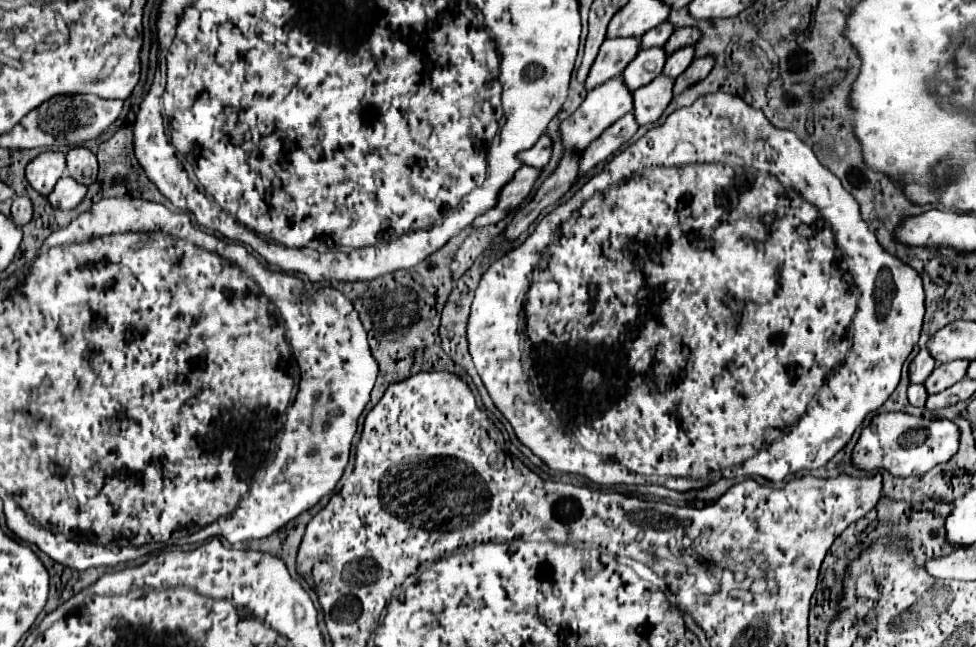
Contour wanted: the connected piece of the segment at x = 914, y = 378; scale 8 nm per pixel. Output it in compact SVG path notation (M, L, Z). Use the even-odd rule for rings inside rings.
M922 348L922 350L918 352L918 356L916 356L916 358L912 360L912 364L910 364L910 382L922 384L922 382L932 374L934 366L936 366L934 356L932 356L926 348Z

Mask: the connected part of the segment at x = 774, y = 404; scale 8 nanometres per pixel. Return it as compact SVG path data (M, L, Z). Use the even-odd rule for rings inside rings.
M716 92L698 98L692 106L674 110L660 126L654 126L636 144L618 152L610 160L610 164L606 162L604 168L598 174L594 174L570 200L562 202L550 214L546 214L538 222L536 230L524 240L524 244L510 250L504 258L496 260L482 274L468 320L468 346L474 366L490 398L494 400L496 408L512 424L518 440L526 448L530 448L548 468L558 472L582 474L594 484L602 484L602 486L634 484L634 478L638 478L638 482L642 480L640 476L662 478L662 480L652 480L652 484L658 482L658 486L686 492L686 490L704 488L723 477L731 479L756 475L770 482L782 482L788 474L824 466L832 456L836 456L846 446L846 442L852 438L854 430L862 424L862 420L870 412L878 410L896 390L900 382L902 364L906 362L908 354L912 352L914 344L920 338L922 318L924 318L924 290L920 276L912 266L888 254L880 246L876 234L870 232L868 224L862 220L860 206L854 202L852 194L844 190L840 180L818 162L812 150L794 132L772 126L770 120L764 116L764 112L748 106L738 94ZM840 250L844 250L846 262L852 272L844 270L844 256ZM664 294L668 296L668 300L662 298ZM522 304L524 304L524 324L526 324L524 328L526 350L520 352L518 322L520 322ZM522 354L524 354L524 372L528 378L524 378L522 372ZM732 466L740 467L736 471L724 470Z

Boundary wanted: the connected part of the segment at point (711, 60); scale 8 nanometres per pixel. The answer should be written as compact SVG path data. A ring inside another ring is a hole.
M704 56L704 58L696 58L692 62L692 66L688 66L688 70L684 74L680 74L680 78L676 78L676 84L674 84L674 94L680 94L684 92L686 88L698 84L700 80L704 80L712 68L716 64L716 58L714 56Z

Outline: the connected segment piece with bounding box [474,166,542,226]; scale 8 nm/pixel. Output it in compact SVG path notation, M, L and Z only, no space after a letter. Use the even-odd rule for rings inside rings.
M522 166L512 182L508 182L504 186L504 190L500 192L500 202L496 206L496 210L490 210L488 214L482 214L480 218L476 218L474 226L486 226L486 224L496 224L500 222L502 218L506 218L512 210L516 210L530 194L536 178L540 176L540 168L534 168L534 166Z

